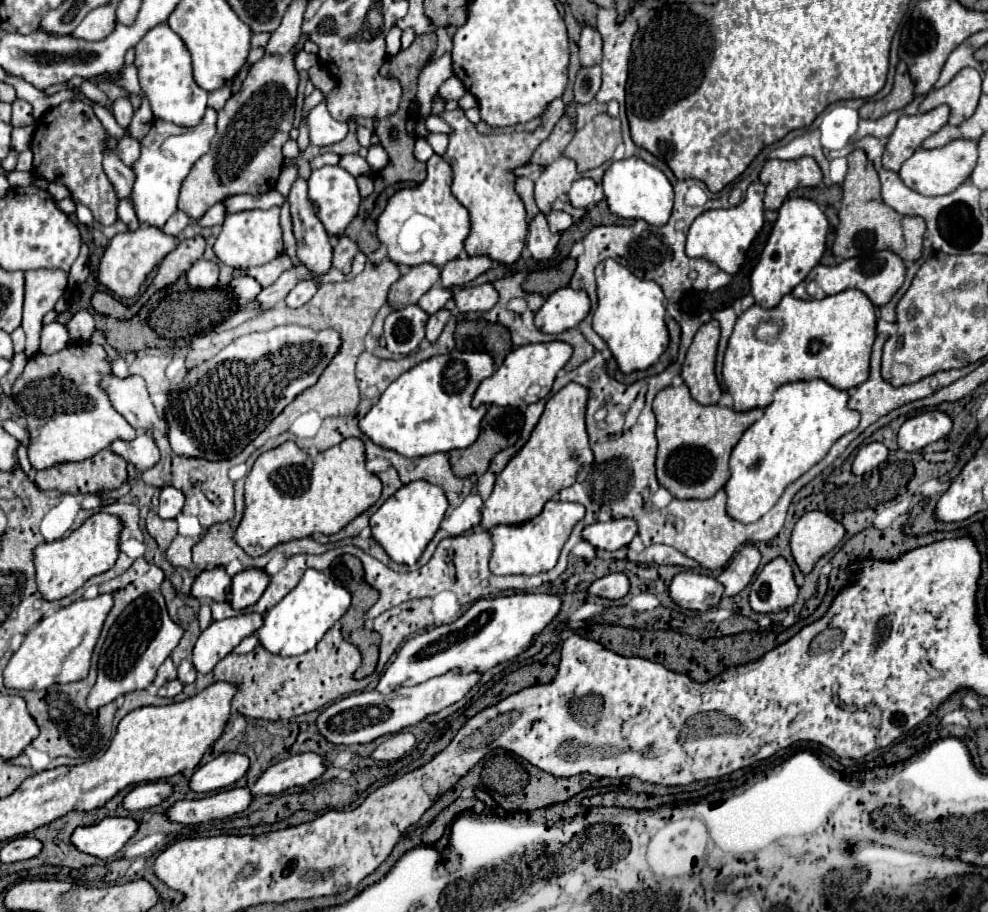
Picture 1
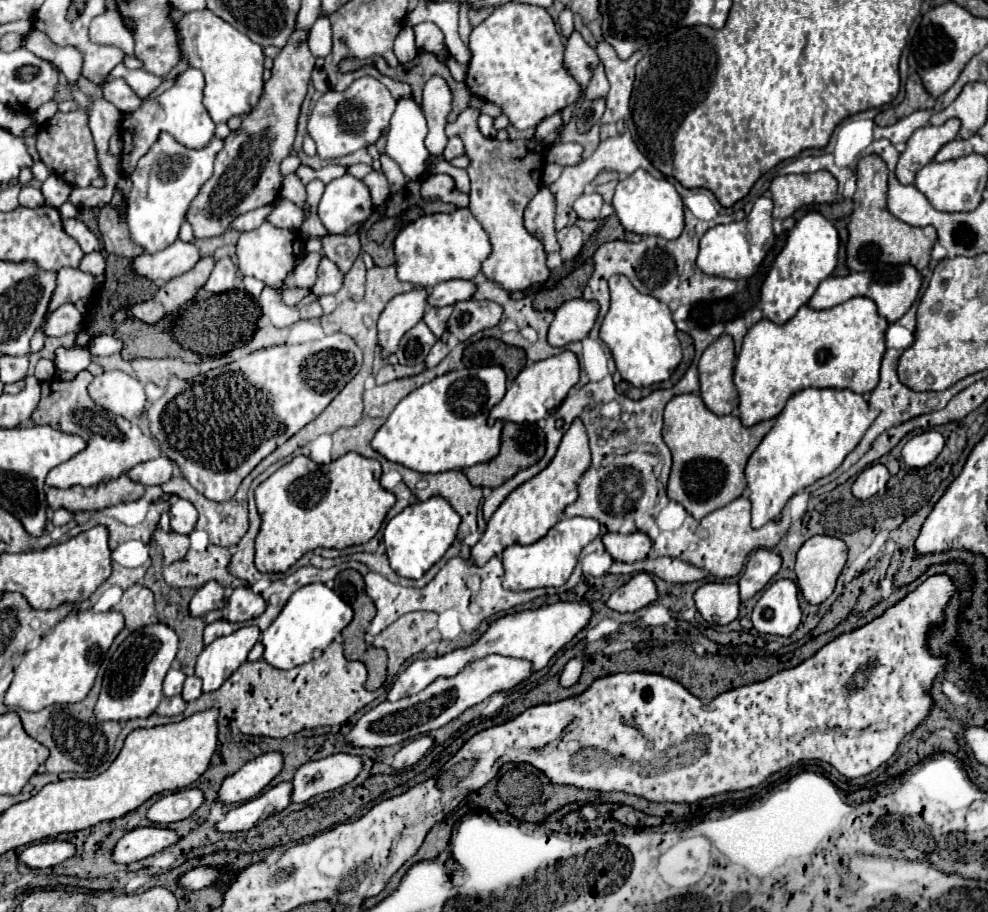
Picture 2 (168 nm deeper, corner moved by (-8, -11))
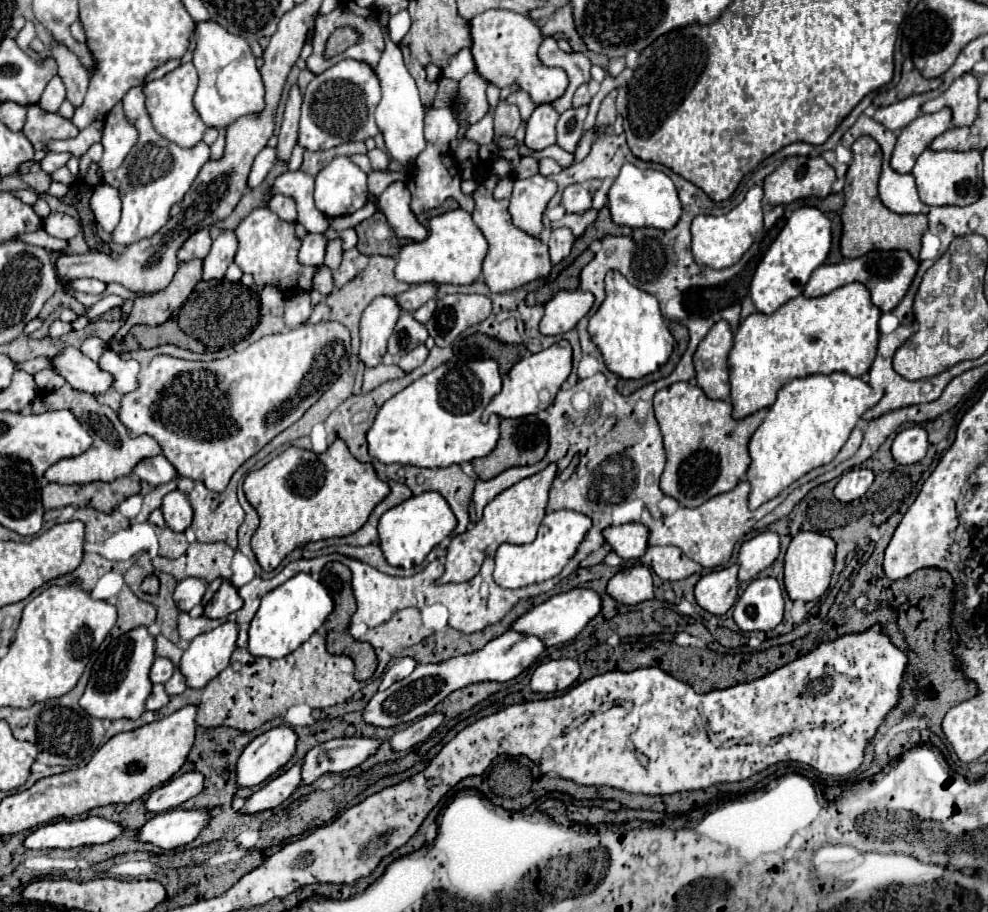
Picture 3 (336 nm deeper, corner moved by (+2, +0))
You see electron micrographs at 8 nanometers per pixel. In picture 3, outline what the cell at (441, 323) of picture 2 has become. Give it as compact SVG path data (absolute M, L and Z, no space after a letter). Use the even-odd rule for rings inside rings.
M430 299L430 301L428 301L428 303L424 303L420 309L416 309L412 315L414 315L414 319L416 319L416 321L426 323L426 321L432 317L434 309L436 309L436 301L434 301L434 299Z

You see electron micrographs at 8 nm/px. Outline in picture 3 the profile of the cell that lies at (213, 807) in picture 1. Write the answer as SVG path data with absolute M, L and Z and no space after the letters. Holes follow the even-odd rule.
M296 763L288 771L280 773L272 781L268 781L260 791L248 797L244 807L240 807L242 813L260 813L266 809L278 807L284 799L290 797L290 793L302 783L302 765Z

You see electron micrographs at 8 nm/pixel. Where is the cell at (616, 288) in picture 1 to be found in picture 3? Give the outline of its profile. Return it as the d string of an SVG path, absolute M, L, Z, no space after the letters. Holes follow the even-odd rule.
M610 271L606 275L606 299L590 317L588 333L592 343L600 349L606 367L622 379L640 379L658 371L668 361L674 345L674 339L660 315L658 299L630 285L618 271Z

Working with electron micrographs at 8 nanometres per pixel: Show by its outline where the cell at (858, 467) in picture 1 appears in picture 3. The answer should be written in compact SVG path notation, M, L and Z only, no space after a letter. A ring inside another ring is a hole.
M850 469L844 473L834 487L834 497L842 503L852 503L854 499L860 499L868 487L874 481L874 473L870 469Z

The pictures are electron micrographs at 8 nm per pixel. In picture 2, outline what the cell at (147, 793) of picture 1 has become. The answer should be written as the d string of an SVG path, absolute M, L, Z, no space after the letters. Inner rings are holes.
M184 788L178 792L170 792L162 796L158 802L154 802L148 808L148 820L154 824L170 824L188 818L200 804L204 802L204 796L196 788Z

